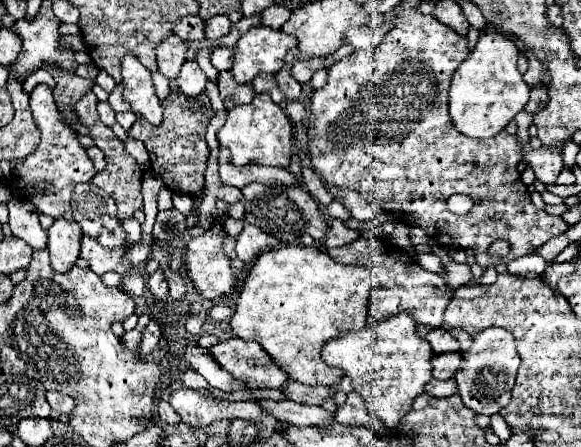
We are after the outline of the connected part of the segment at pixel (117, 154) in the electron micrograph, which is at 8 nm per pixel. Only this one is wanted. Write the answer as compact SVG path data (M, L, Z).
M93 92L85 94L79 104L77 104L77 114L81 116L81 122L91 128L91 138L95 142L95 146L99 146L105 154L105 160L107 160L107 166L95 174L93 178L93 184L99 186L101 190L105 190L115 202L117 202L117 216L121 220L129 220L133 216L135 210L143 210L143 198L141 198L141 178L143 178L143 172L141 172L141 166L135 162L135 158L125 150L125 144L113 134L111 128L107 128L99 116L97 116L97 96Z

